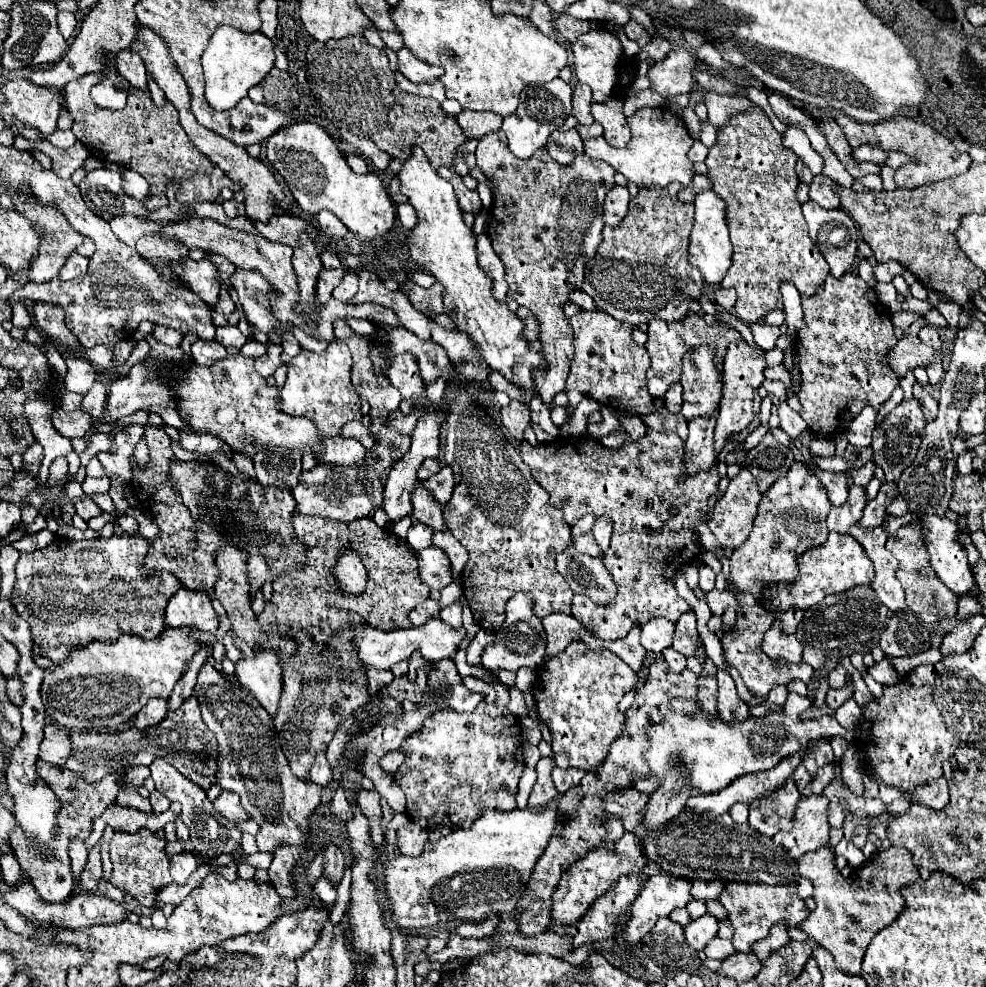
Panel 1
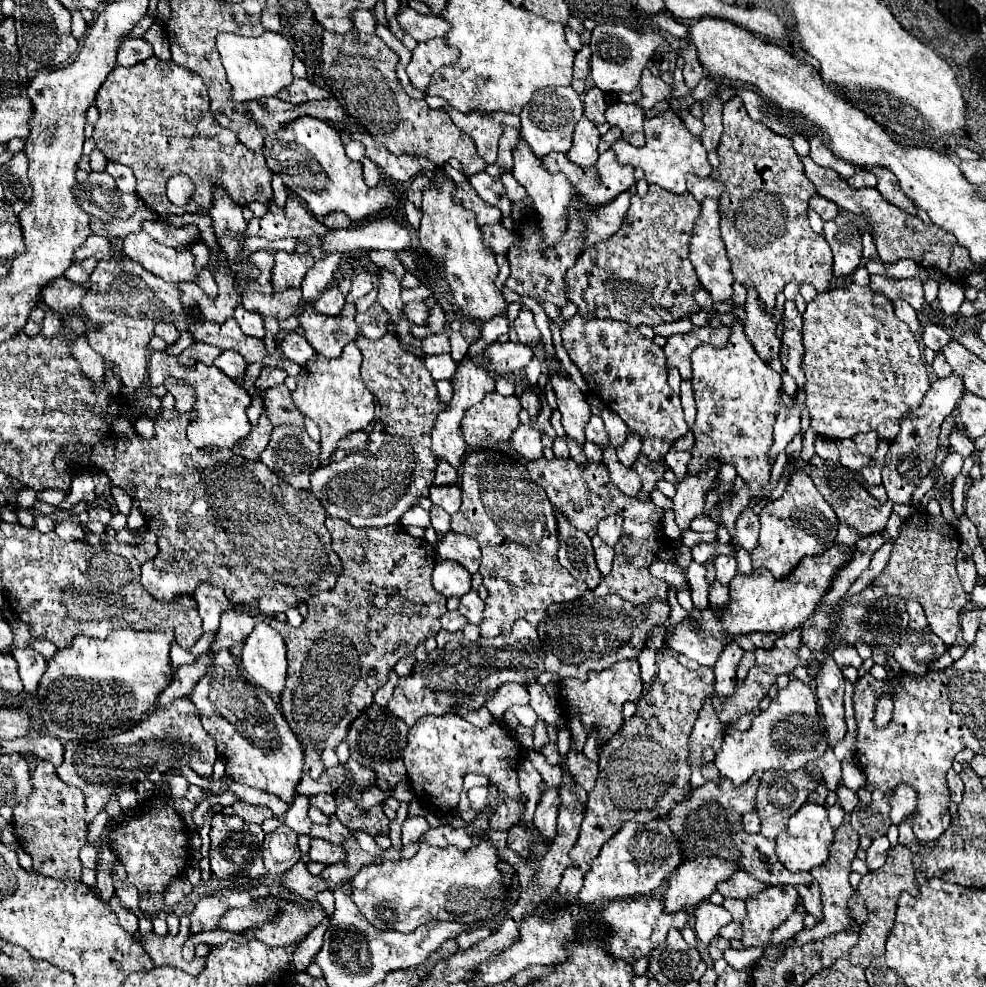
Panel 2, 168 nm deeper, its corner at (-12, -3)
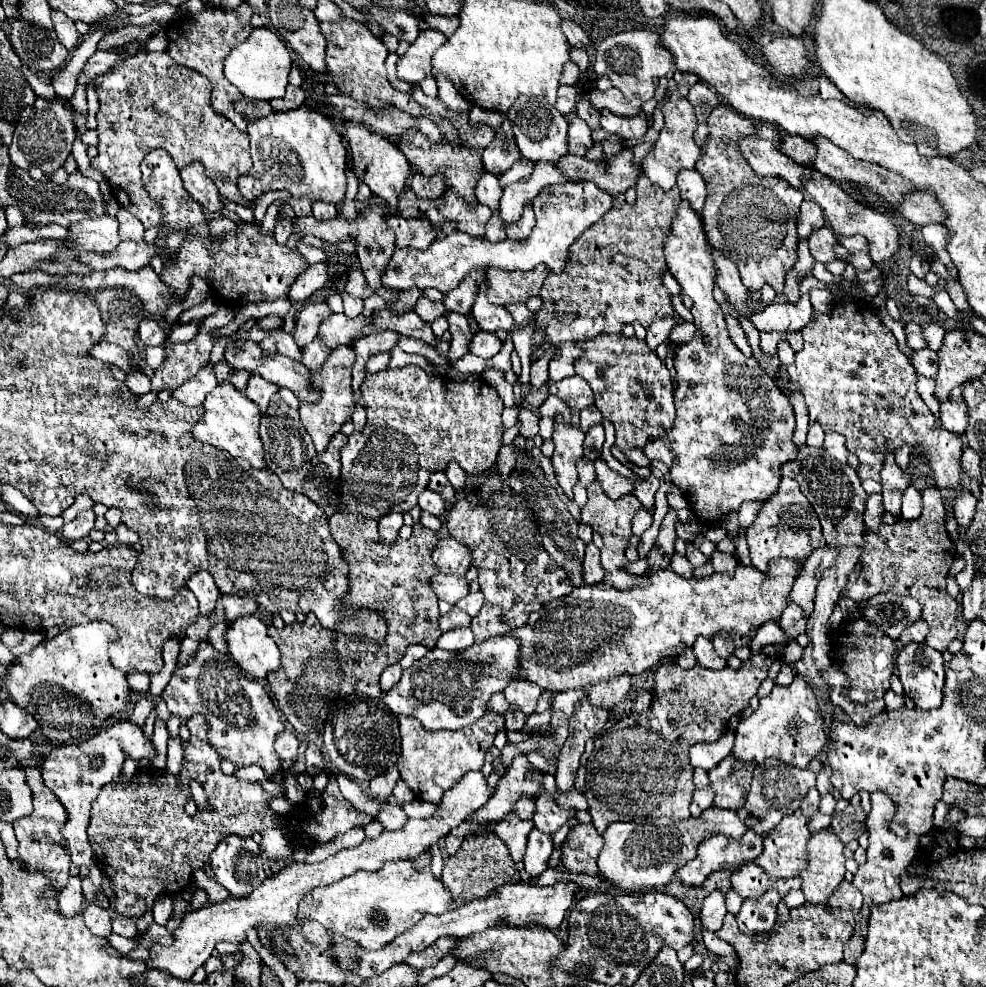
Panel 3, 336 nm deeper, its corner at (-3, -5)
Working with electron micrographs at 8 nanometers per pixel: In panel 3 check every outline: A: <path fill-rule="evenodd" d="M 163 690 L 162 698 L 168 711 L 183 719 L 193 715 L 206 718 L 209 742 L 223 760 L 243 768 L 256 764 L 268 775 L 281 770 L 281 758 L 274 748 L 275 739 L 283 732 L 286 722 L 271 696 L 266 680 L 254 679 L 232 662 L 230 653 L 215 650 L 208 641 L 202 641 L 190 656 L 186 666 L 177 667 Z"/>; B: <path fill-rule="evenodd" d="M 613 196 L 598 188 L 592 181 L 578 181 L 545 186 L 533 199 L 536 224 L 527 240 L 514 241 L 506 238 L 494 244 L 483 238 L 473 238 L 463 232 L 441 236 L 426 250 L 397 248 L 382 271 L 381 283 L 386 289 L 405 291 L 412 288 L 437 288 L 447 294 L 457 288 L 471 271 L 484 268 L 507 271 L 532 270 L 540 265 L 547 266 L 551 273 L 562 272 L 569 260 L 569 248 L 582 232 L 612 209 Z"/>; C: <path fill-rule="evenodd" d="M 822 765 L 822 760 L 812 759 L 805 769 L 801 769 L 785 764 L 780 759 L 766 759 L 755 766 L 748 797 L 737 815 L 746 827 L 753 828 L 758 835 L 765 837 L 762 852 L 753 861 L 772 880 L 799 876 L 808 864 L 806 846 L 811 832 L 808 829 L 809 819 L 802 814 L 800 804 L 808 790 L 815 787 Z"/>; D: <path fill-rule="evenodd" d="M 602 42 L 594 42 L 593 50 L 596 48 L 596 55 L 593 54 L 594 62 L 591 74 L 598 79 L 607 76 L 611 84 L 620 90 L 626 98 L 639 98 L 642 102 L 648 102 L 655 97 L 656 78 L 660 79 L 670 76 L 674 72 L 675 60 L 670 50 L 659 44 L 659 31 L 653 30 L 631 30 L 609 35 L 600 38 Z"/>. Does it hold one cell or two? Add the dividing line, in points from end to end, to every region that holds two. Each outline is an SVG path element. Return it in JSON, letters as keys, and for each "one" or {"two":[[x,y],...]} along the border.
{"A":"one","B":"one","C":{"two":[[799,809],[787,813],[765,837]]},"D":"one"}

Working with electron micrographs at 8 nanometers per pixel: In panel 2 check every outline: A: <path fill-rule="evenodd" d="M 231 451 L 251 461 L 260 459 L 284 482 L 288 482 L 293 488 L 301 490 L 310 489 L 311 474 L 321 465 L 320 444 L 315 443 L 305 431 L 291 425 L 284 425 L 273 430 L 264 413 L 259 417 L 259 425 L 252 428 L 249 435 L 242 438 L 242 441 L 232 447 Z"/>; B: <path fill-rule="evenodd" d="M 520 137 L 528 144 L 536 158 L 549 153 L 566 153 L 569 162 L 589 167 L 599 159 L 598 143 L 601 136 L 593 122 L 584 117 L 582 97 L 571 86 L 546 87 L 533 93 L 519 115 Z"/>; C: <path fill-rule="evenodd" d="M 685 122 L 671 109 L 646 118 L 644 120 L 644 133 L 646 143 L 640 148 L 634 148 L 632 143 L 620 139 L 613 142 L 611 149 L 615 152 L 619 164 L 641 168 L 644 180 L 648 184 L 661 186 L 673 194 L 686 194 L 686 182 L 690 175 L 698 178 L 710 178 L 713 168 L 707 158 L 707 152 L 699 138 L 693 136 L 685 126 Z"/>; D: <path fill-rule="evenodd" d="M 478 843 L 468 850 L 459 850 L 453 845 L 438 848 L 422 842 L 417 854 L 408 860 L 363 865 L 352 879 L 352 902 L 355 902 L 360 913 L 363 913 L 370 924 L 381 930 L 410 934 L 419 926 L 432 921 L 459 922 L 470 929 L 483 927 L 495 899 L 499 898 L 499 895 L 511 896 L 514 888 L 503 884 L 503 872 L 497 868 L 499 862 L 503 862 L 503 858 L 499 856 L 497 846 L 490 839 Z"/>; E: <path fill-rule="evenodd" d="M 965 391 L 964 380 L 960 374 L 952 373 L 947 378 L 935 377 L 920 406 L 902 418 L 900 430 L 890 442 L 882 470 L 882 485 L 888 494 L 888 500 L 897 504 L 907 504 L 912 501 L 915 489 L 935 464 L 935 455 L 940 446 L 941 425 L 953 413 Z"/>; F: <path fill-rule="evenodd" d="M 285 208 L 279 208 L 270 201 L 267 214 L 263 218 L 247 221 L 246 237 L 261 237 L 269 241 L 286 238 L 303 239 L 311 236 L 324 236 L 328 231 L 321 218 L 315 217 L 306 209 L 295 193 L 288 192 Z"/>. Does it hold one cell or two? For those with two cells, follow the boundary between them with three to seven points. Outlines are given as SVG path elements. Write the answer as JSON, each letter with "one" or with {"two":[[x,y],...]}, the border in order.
{"A":{"two":[[273,430],[267,445],[259,454],[260,458]]},"B":{"two":[[583,117],[574,126],[570,148],[566,153]]},"C":"one","D":"one","E":"one","F":"one"}

